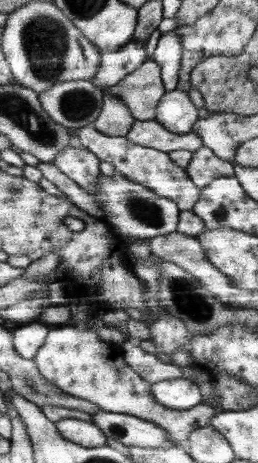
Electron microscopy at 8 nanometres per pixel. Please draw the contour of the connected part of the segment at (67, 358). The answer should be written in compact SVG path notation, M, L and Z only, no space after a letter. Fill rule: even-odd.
M58 327L50 329L44 345L38 348L33 359L43 378L56 384L56 387L62 391L99 404L104 410L112 413L135 415L140 419L162 424L170 432L171 443L175 443L176 446L183 446L192 432L208 426L211 419L219 412L204 401L198 406L191 407L190 410L166 407L155 398L154 385L132 368L126 359L122 359L120 353L114 353L120 351L116 345L106 345L104 349L102 349L102 339L98 339L94 331L80 327ZM104 349L106 353L102 355Z

